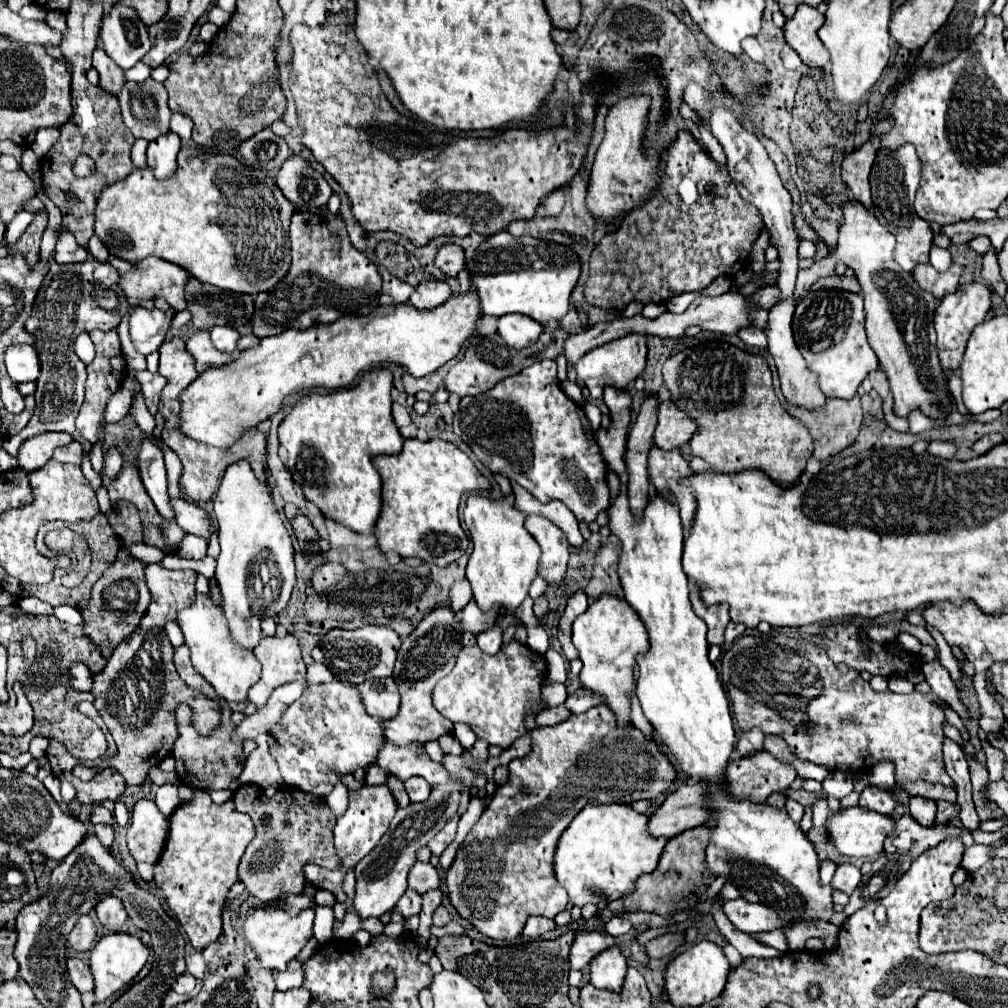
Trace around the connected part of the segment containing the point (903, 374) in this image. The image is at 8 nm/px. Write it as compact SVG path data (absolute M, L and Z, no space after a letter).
M845 201L841 205L845 223L839 229L839 243L833 253L807 271L799 271L799 279L795 285L795 295L809 291L809 285L831 277L835 273L837 263L845 263L857 277L861 285L861 295L865 301L865 317L867 317L867 337L869 345L879 357L879 367L885 371L891 393L895 399L893 411L899 417L907 417L911 411L919 409L923 415L945 421L947 413L953 411L953 395L943 375L943 367L939 363L939 351L935 343L933 329L933 309L937 307L937 299L923 291L911 273L903 271L899 263L893 259L895 251L895 235L891 235L859 201Z

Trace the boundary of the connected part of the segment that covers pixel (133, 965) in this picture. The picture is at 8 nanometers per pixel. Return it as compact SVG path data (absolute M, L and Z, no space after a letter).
M127 933L103 935L93 947L89 957L89 967L95 979L95 1003L103 1003L117 991L127 987L133 981L133 977L143 969L143 965L147 963L147 957L149 957L149 949L141 943L139 937L127 935Z

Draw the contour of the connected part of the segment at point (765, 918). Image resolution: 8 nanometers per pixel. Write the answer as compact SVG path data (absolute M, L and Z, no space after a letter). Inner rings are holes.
M743 897L723 903L723 911L729 921L743 933L759 933L759 931L773 931L787 925L777 917L777 913L761 903L749 903Z

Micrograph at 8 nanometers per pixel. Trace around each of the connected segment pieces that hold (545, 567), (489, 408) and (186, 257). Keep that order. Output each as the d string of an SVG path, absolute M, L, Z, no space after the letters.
M537 515L527 517L525 529L535 537L535 541L541 547L541 561L539 561L537 575L543 577L551 589L559 587L565 577L565 569L569 561L567 537L549 519Z
M551 359L525 367L521 373L499 381L491 391L475 397L463 397L459 411L453 417L455 435L471 447L471 451L487 469L519 483L541 503L549 503L551 499L563 501L579 521L591 523L599 511L609 507L609 489L605 479L605 459L599 451L595 435L589 433L587 427L589 421L585 419L583 409L561 391L557 383L557 363Z
M183 147L177 155L177 165L177 173L169 181L155 181L151 169L141 169L103 189L95 209L95 235L107 245L111 257L139 261L157 255L183 267L195 279L221 289L247 295L271 291L291 269L291 243L287 233L295 211L293 205L283 197L265 171L247 167L231 155L215 155L203 153L197 147Z

